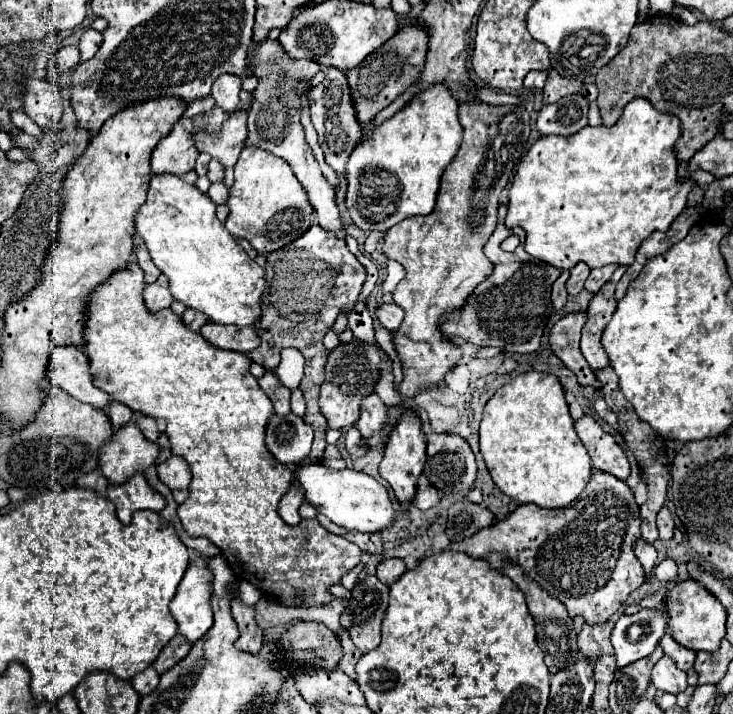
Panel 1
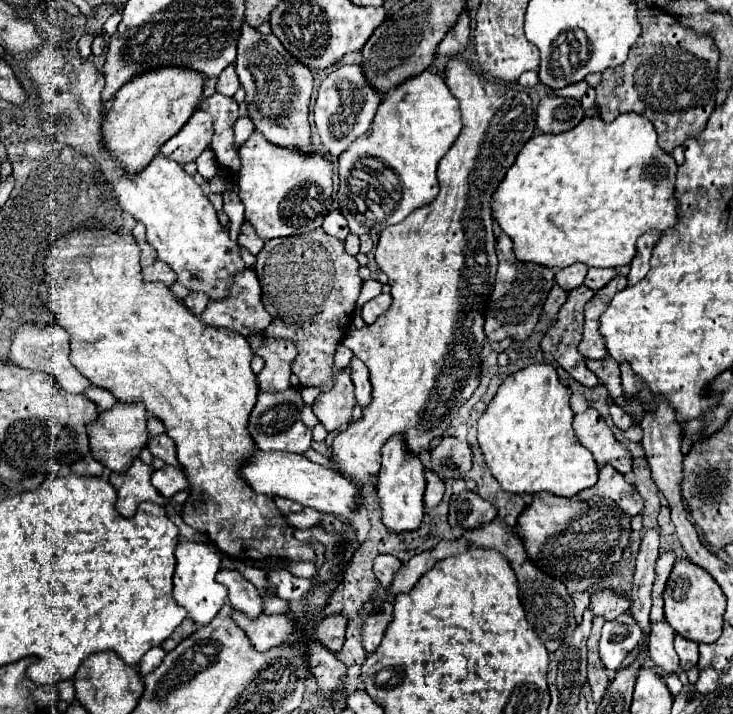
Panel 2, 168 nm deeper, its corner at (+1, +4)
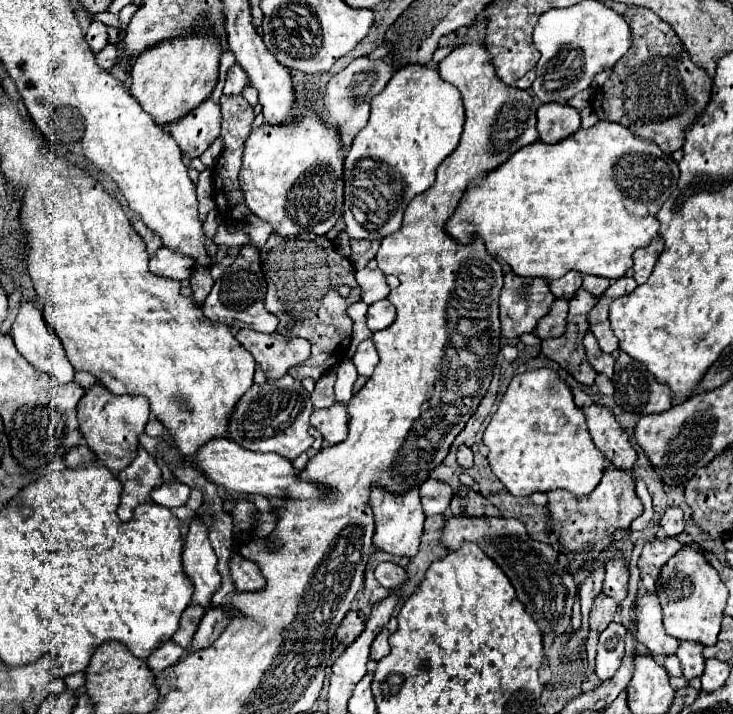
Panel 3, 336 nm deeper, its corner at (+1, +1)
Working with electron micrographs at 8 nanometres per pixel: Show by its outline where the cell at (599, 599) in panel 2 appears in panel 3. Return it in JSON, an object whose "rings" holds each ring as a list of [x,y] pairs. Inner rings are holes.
{"rings":[[[616,555],[606,565],[606,577],[604,577],[602,593],[612,597],[618,605],[626,599],[626,595],[628,595],[628,569],[624,565],[624,557],[622,555]]]}

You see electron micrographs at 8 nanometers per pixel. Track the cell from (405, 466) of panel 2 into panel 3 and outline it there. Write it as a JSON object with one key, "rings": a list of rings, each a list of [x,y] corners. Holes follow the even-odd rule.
{"rings":[[[372,487],[372,495],[368,503],[374,511],[374,521],[376,521],[374,545],[392,555],[408,555],[408,557],[416,555],[420,537],[424,533],[424,511],[420,505],[418,487],[412,487],[404,493],[392,493],[386,491],[384,487]]]}

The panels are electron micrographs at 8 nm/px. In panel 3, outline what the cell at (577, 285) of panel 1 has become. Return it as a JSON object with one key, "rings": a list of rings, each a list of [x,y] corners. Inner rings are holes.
{"rings":[[[568,271],[564,277],[552,279],[548,285],[550,285],[550,291],[554,293],[554,297],[570,299],[570,297],[574,297],[574,293],[582,287],[582,273],[578,273],[578,271]]]}

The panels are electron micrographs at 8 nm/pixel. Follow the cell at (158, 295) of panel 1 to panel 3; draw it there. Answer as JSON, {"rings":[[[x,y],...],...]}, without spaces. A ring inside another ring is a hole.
{"rings":[[[162,247],[160,251],[156,251],[156,255],[150,257],[150,273],[182,281],[190,277],[192,261],[184,259],[184,255],[176,255],[176,251]]]}

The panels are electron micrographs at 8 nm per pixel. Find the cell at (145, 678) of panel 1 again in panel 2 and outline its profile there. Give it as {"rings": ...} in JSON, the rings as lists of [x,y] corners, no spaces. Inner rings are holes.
{"rings":[[[156,646],[156,648],[152,648],[150,652],[146,652],[144,654],[144,658],[140,660],[140,674],[142,676],[146,676],[146,674],[150,674],[152,670],[156,670],[156,666],[164,660],[164,656],[166,656],[166,652],[160,648],[160,646]]]}

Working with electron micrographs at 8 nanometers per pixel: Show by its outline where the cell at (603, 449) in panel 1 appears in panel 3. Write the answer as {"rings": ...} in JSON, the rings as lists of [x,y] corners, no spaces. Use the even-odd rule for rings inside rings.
{"rings":[[[602,405],[582,407],[586,423],[594,445],[604,453],[604,457],[622,471],[632,471],[636,463],[636,451],[628,441],[628,435],[616,423],[612,411]]]}

